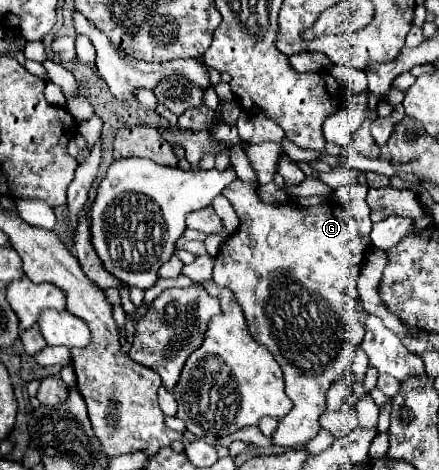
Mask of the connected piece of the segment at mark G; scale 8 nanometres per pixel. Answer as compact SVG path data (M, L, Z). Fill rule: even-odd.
M234 180L222 192L234 206L240 226L224 242L214 264L216 286L228 288L238 300L248 332L252 338L266 346L284 372L286 394L294 402L294 408L278 420L278 428L272 434L274 446L302 448L318 434L318 416L326 410L326 392L352 364L354 348L364 338L364 316L356 310L356 280L368 250L368 242L358 232L356 218L338 202L324 202L318 206L302 208L296 204L266 204L256 196L256 186L242 180Z

